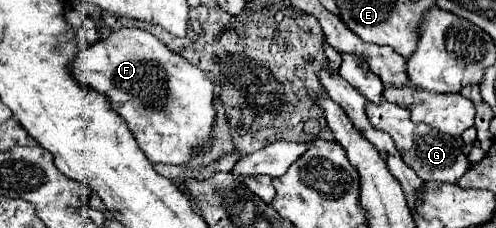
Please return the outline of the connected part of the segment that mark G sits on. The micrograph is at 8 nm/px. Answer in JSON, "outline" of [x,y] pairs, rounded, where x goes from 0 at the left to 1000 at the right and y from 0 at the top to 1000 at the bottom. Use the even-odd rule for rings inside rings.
{"outline":[[[772,439],[768,456],[740,447],[736,491],[744,500],[744,535],[748,535],[752,561],[760,561],[768,579],[780,579],[792,605],[808,693],[817,702],[821,728],[829,728],[841,754],[841,772],[849,789],[857,789],[857,798],[889,789],[889,798],[921,807],[925,781],[946,737],[946,702],[933,684],[933,667],[929,667],[929,649],[925,649],[925,632],[921,632],[921,614],[913,596],[893,588],[893,579],[885,579],[881,561],[873,561],[865,544],[829,535],[825,482]]]}

